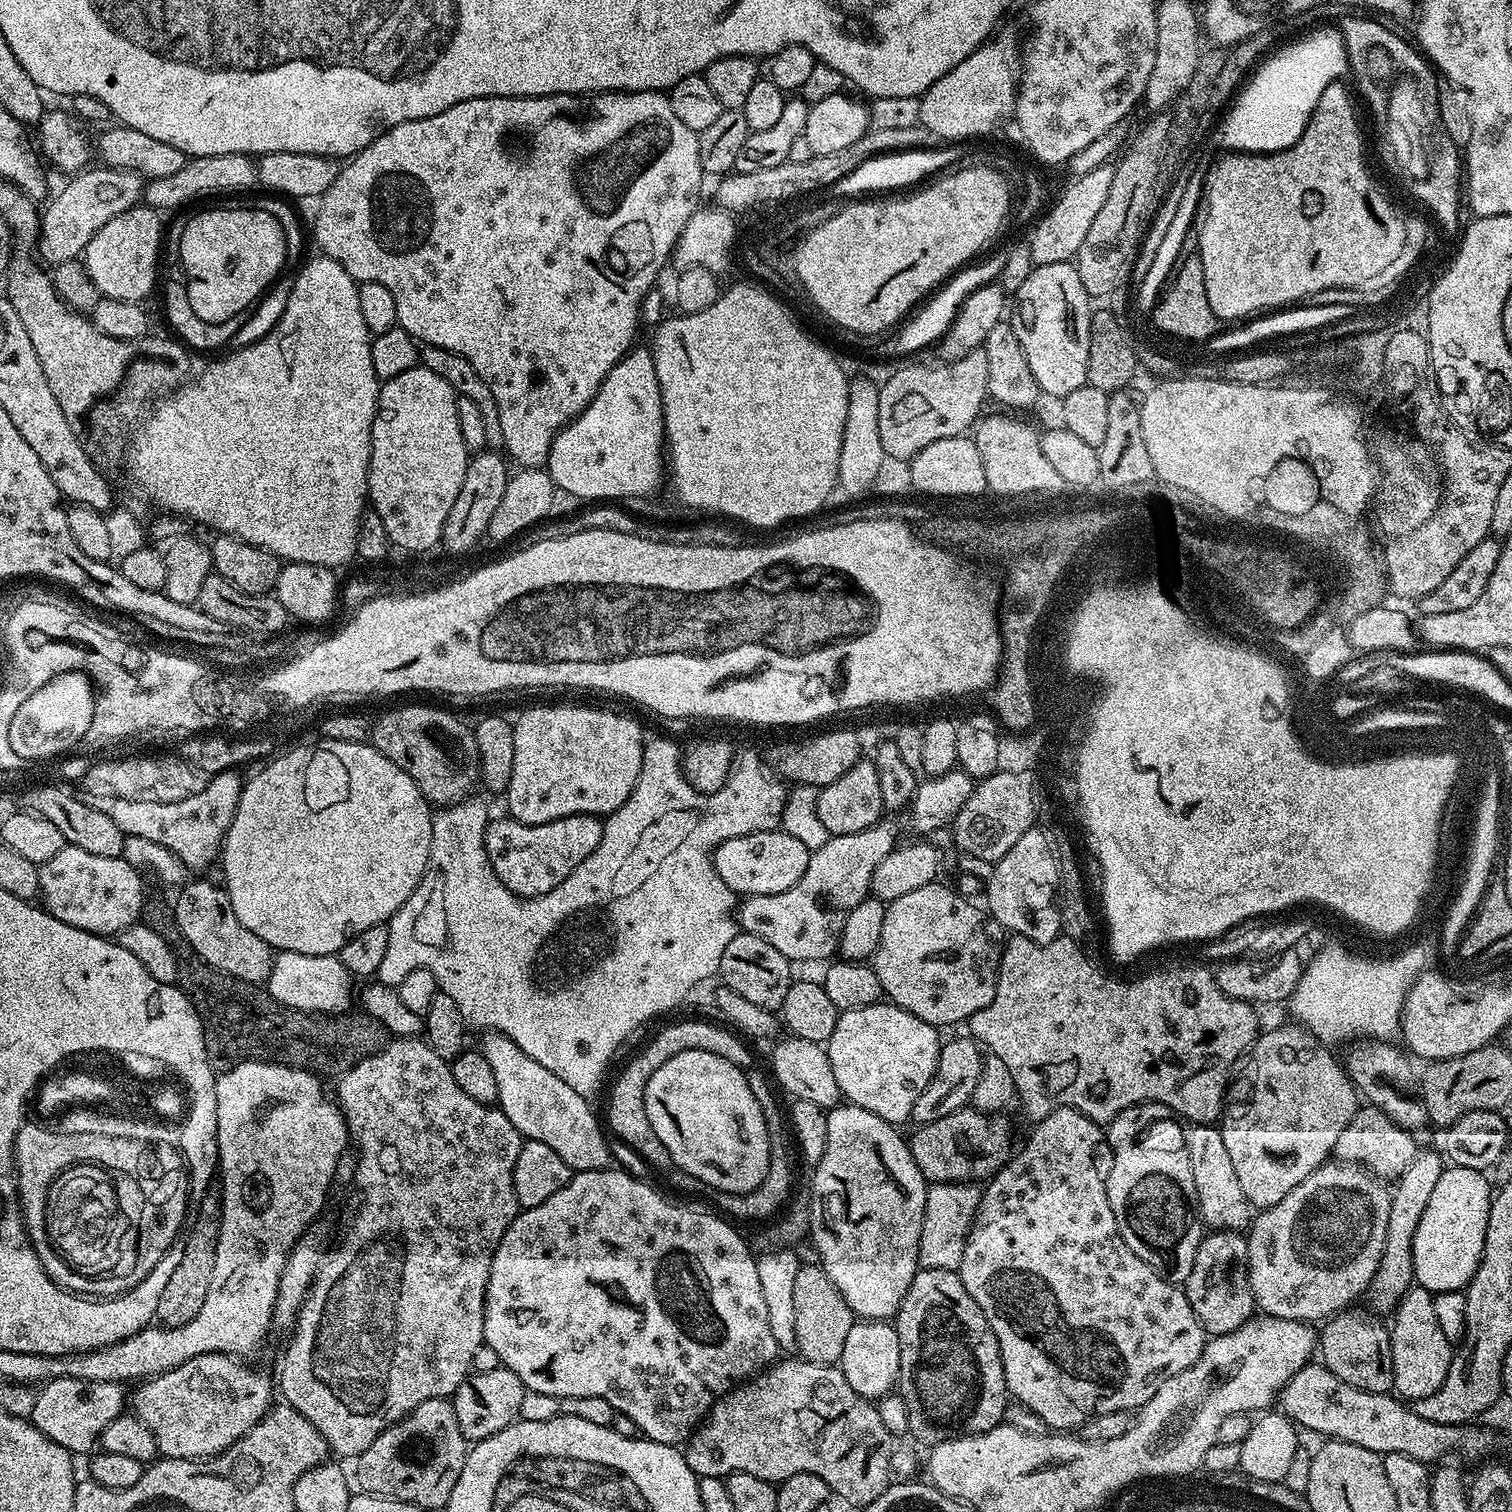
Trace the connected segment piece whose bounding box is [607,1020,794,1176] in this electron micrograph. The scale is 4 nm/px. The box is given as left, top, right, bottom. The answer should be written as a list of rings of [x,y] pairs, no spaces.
[[[680,1020],[680,1021],[677,1022],[677,1024],[668,1024],[668,1025],[666,1025],[665,1028],[662,1029],[661,1032],[658,1033],[657,1036],[654,1037],[653,1040],[650,1041],[649,1044],[646,1045],[645,1048],[642,1049],[641,1052],[637,1054],[636,1057],[634,1057],[633,1060],[630,1061],[629,1064],[626,1065],[625,1068],[622,1069],[621,1072],[617,1074],[617,1076],[616,1076],[616,1081],[614,1081],[613,1084],[612,1084],[612,1093],[610,1093],[609,1096],[608,1096],[608,1124],[609,1124],[609,1125],[607,1124],[607,1127],[610,1129],[610,1132],[611,1132],[611,1128],[610,1128],[610,1127],[612,1127],[612,1132],[613,1132],[613,1134],[616,1135],[617,1138],[620,1139],[622,1143],[624,1143],[624,1144],[629,1144],[629,1146],[632,1147],[633,1150],[636,1151],[637,1154],[640,1155],[641,1158],[644,1159],[645,1162],[648,1163],[650,1167],[652,1167],[652,1168],[657,1168],[657,1170],[660,1171],[660,1172],[666,1171],[667,1168],[671,1169],[671,1168],[673,1167],[673,1163],[672,1163],[672,1159],[670,1158],[670,1154],[669,1154],[668,1151],[666,1150],[666,1146],[662,1146],[662,1142],[658,1142],[658,1134],[654,1134],[654,1126],[650,1126],[650,1122],[648,1121],[648,1118],[647,1118],[647,1116],[646,1116],[646,1082],[650,1082],[650,1074],[654,1074],[654,1070],[658,1070],[658,1066],[662,1066],[662,1062],[670,1062],[670,1058],[674,1058],[674,1054],[682,1054],[682,1053],[685,1052],[686,1050],[698,1050],[699,1048],[701,1048],[702,1050],[706,1050],[706,1051],[709,1052],[710,1054],[718,1054],[718,1058],[726,1058],[726,1062],[734,1062],[734,1066],[738,1066],[739,1068],[743,1068],[743,1069],[747,1070],[746,1075],[747,1075],[748,1081],[750,1082],[750,1090],[754,1090],[754,1098],[758,1098],[758,1102],[759,1102],[760,1105],[762,1106],[762,1110],[764,1111],[764,1117],[766,1118],[766,1126],[768,1127],[768,1137],[770,1138],[770,1166],[769,1166],[768,1169],[766,1170],[766,1176],[794,1176],[794,1166],[792,1166],[791,1162],[788,1161],[788,1144],[789,1144],[789,1148],[790,1148],[790,1140],[789,1140],[789,1137],[786,1135],[786,1120],[785,1120],[785,1117],[784,1117],[784,1120],[783,1120],[782,1117],[780,1117],[780,1108],[779,1108],[778,1105],[776,1105],[776,1100],[775,1100],[775,1098],[772,1097],[772,1088],[773,1088],[773,1085],[770,1083],[769,1077],[768,1077],[767,1075],[765,1075],[766,1077],[764,1077],[763,1074],[760,1073],[758,1069],[756,1069],[756,1068],[752,1068],[752,1069],[751,1069],[751,1068],[750,1068],[750,1066],[751,1066],[751,1064],[752,1064],[752,1052],[751,1052],[750,1049],[747,1048],[746,1045],[744,1045],[744,1044],[747,1044],[747,1043],[745,1043],[745,1041],[744,1041],[743,1039],[741,1039],[741,1037],[740,1037],[739,1035],[737,1035],[737,1033],[736,1033],[735,1031],[729,1030],[727,1027],[724,1027],[724,1028],[719,1028],[718,1025],[716,1025],[716,1024],[711,1024],[711,1022],[708,1021],[708,1020]]]

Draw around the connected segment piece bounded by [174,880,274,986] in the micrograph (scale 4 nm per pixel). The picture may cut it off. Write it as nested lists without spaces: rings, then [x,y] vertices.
[[[196,880],[181,890],[180,897],[174,900],[174,909],[183,943],[204,963],[247,984],[260,986],[267,981],[274,949],[262,942],[258,934],[246,930],[246,926],[238,922],[238,914],[234,914],[228,893],[223,887],[215,888],[208,880]]]

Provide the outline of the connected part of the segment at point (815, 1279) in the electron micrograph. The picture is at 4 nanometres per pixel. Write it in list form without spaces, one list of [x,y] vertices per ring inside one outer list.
[[[801,1263],[798,1274],[794,1274],[794,1338],[796,1339],[795,1351],[803,1359],[815,1364],[835,1365],[842,1354],[842,1346],[846,1346],[846,1334],[850,1334],[854,1317],[850,1306],[838,1294],[838,1286],[830,1282],[830,1274],[821,1268],[819,1263]]]

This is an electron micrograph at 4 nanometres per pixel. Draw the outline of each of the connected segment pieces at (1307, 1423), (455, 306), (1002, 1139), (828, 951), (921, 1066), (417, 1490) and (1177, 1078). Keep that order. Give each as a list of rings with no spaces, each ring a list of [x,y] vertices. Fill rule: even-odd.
[[[1310,1362],[1300,1368],[1280,1393],[1278,1404],[1284,1415],[1301,1429],[1309,1428],[1324,1436],[1320,1438],[1366,1446],[1366,1450],[1371,1452],[1410,1454],[1410,1458],[1429,1466],[1443,1461],[1447,1452],[1457,1452],[1468,1460],[1476,1461],[1491,1457],[1488,1455],[1492,1452],[1494,1436],[1488,1428],[1467,1424],[1439,1424],[1430,1422],[1428,1418],[1418,1418],[1415,1409],[1403,1399],[1387,1392],[1367,1392],[1350,1386],[1350,1382],[1342,1382],[1342,1378],[1335,1376],[1320,1362]]]
[[[601,92],[599,94],[581,94],[579,96],[533,96],[525,98],[522,96],[487,96],[486,98],[474,98],[466,102],[458,102],[450,106],[450,110],[442,110],[442,114],[434,114],[430,118],[418,118],[410,122],[402,122],[394,126],[388,132],[383,132],[378,139],[366,145],[361,152],[356,153],[341,167],[340,173],[334,178],[330,190],[326,190],[322,199],[319,201],[320,209],[316,212],[316,244],[321,249],[323,255],[336,260],[350,274],[352,279],[360,284],[378,282],[378,286],[386,286],[390,290],[390,295],[394,297],[394,306],[398,306],[397,325],[402,327],[413,336],[421,345],[442,346],[442,350],[454,350],[454,354],[462,354],[474,370],[481,375],[482,380],[490,386],[491,393],[494,394],[495,402],[498,403],[499,422],[502,425],[504,448],[507,455],[517,465],[527,468],[541,467],[547,459],[549,446],[552,444],[553,437],[567,425],[587,404],[593,400],[594,394],[598,392],[606,374],[632,350],[635,345],[636,332],[642,318],[643,300],[653,289],[653,284],[663,268],[665,262],[669,261],[675,244],[683,232],[685,225],[689,222],[692,215],[698,209],[700,200],[700,183],[706,180],[706,173],[702,170],[702,162],[698,158],[698,136],[682,126],[682,121],[674,115],[674,110],[670,110],[670,102],[667,95],[658,92]],[[490,240],[508,240],[508,260],[504,260],[504,268],[508,268],[508,316],[500,316],[500,312],[494,312],[492,308],[496,306],[494,296],[486,296],[486,288],[478,286],[478,252],[480,258],[482,254],[490,252]]]
[[[960,1106],[934,1122],[919,1125],[910,1136],[910,1147],[924,1179],[932,1184],[963,1184],[984,1182],[995,1176],[1008,1163],[1013,1151],[1012,1132],[1002,1117],[978,1112],[972,1106]]]
[[[882,818],[866,830],[858,830],[858,834],[829,836],[826,846],[809,855],[806,874],[802,874],[790,890],[741,899],[738,904],[739,927],[762,938],[762,942],[770,942],[770,946],[790,962],[827,961],[835,957],[842,926],[846,926],[850,910],[854,910],[858,902],[869,899],[872,875],[878,862],[897,847],[896,824],[888,819],[892,818]]]
[[[881,1002],[841,1012],[838,1026],[834,1026],[834,1034],[826,1047],[830,1066],[834,1066],[834,1078],[838,1078],[841,1097],[849,1104],[870,1110],[870,1114],[878,1114],[878,1118],[900,1126],[903,1120],[911,1117],[914,1102],[918,1102],[922,1090],[926,1090],[930,1078],[936,1073],[941,1043],[941,1033],[933,1025],[922,1022],[922,1018],[902,1010],[897,1004]]]
[[[445,1398],[442,1400],[427,1400],[419,1404],[414,1411],[408,1416],[403,1416],[397,1424],[391,1424],[386,1431],[378,1434],[378,1438],[374,1438],[374,1442],[370,1442],[370,1446],[366,1446],[363,1454],[355,1457],[354,1464],[356,1464],[356,1476],[354,1472],[354,1480],[360,1483],[359,1491],[370,1496],[387,1496],[389,1500],[401,1500],[407,1504],[414,1506],[422,1506],[425,1510],[443,1510],[450,1502],[450,1490],[454,1490],[454,1482],[458,1482],[458,1474],[462,1474],[462,1466],[464,1465],[464,1457],[468,1455],[469,1445],[464,1439],[464,1435],[460,1433],[458,1426],[458,1418],[452,1409],[451,1399]]]
[[[1009,935],[1004,941],[1004,952],[1000,956],[1000,973],[996,979],[996,996],[978,1014],[967,1020],[966,1028],[971,1039],[983,1046],[991,1055],[1002,1058],[1006,1070],[1010,1070],[1010,1078],[1014,1078],[1016,1087],[1015,1099],[1020,1100],[1020,1108],[1029,1122],[1046,1118],[1056,1108],[1073,1108],[1094,1123],[1107,1126],[1111,1124],[1122,1110],[1135,1104],[1161,1104],[1171,1112],[1183,1118],[1189,1125],[1212,1124],[1221,1119],[1226,1107],[1224,1087],[1228,1084],[1228,1071],[1236,1064],[1240,1055],[1247,1053],[1255,1044],[1262,1025],[1256,1017],[1257,1009],[1253,1005],[1242,1002],[1238,998],[1230,998],[1218,990],[1218,982],[1213,969],[1209,968],[1168,968],[1165,972],[1148,972],[1137,980],[1115,980],[1112,976],[1103,976],[1094,965],[1088,961],[1086,953],[1075,940],[1057,938],[1049,944],[1035,944],[1030,938]]]

